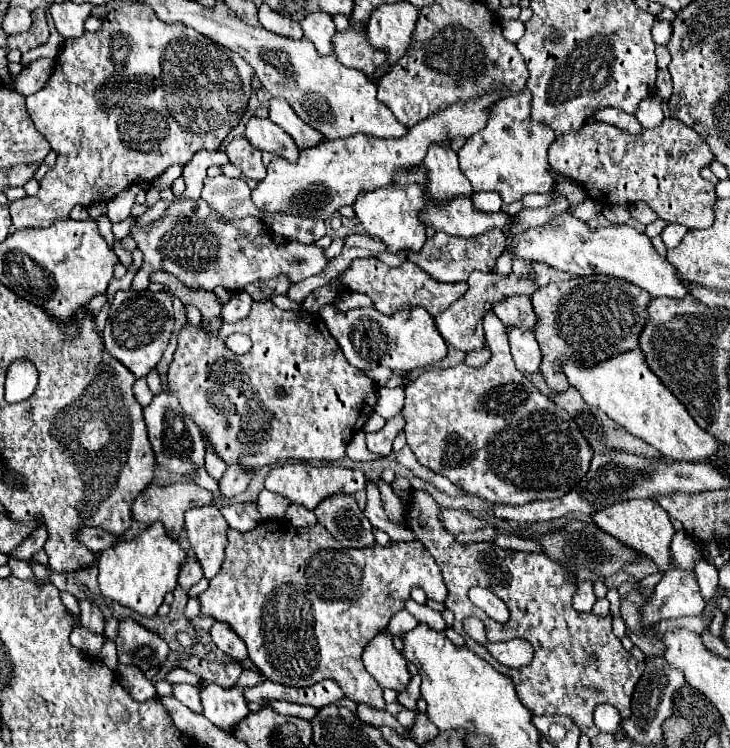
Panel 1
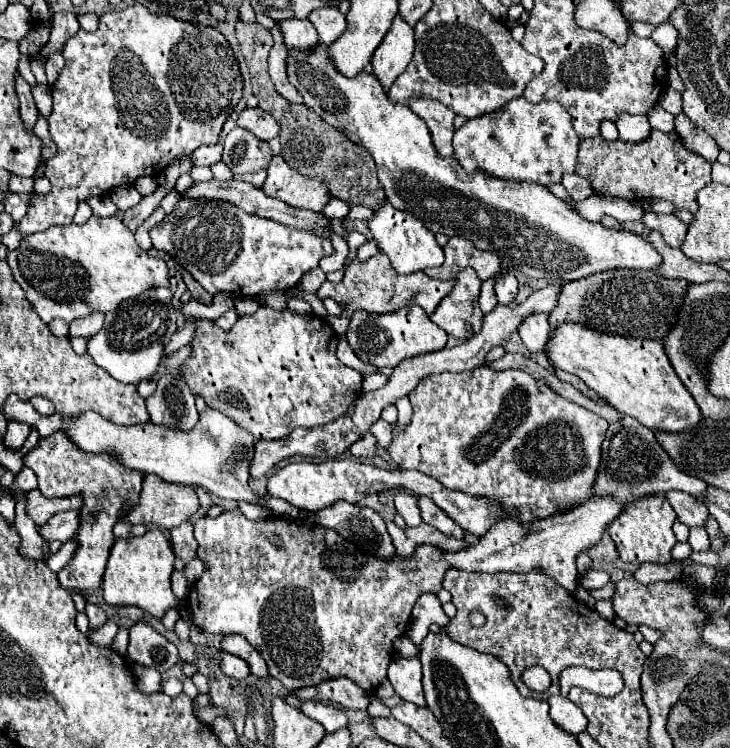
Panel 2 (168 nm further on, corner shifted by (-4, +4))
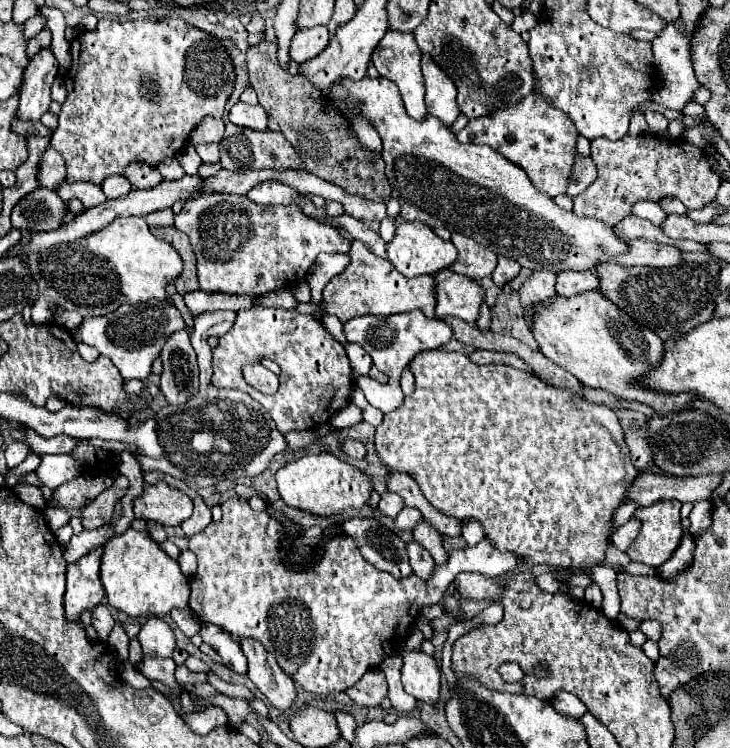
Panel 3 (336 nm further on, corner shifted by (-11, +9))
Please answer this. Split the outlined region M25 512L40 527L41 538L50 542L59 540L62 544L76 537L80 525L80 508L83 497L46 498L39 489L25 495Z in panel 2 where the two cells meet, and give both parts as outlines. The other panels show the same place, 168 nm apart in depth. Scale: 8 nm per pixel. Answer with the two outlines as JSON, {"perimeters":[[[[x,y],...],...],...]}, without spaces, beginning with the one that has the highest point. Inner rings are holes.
{"perimeters":[[[[37,488],[28,492],[25,496],[25,512],[40,528],[56,513],[69,511],[69,509],[80,509],[83,504],[83,497],[80,494],[70,497],[46,498]]],[[[69,509],[53,515],[48,522],[41,525],[41,538],[50,542],[59,540],[62,544],[76,537],[80,525],[80,509]]]]}

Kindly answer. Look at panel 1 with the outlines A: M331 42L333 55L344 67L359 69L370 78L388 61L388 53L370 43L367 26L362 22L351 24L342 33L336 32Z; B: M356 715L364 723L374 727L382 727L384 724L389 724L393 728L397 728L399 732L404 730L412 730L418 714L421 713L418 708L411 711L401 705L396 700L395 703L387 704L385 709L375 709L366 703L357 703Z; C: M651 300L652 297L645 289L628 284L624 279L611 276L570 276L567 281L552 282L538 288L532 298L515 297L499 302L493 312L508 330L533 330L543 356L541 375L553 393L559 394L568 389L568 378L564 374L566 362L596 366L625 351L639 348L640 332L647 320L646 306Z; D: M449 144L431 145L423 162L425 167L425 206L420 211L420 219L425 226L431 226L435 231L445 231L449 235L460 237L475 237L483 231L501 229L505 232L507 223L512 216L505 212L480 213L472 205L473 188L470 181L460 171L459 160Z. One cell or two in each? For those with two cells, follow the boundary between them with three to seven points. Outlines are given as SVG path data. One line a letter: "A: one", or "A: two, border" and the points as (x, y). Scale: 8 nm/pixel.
A: one
B: two, border (384, 709), (395, 719), (405, 729)
C: two, border (531, 298), (531, 304), (538, 316), (538, 323), (534, 330)
D: two, border (470, 197), (455, 197), (449, 202), (440, 205), (426, 199)

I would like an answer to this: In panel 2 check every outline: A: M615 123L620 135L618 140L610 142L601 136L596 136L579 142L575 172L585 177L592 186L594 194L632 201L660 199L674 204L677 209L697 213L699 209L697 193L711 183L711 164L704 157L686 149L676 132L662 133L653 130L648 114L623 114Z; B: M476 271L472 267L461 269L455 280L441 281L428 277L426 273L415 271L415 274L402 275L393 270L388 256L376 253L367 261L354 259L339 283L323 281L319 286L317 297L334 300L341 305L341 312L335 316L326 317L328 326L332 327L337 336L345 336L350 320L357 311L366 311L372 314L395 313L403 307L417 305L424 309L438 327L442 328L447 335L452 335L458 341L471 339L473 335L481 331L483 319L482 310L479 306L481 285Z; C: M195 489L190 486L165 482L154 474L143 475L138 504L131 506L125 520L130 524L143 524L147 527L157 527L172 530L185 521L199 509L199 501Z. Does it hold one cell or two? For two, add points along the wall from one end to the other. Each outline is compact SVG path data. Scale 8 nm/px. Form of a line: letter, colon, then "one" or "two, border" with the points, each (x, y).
A: two, border (652, 129), (646, 138), (639, 141), (619, 139)
B: two, border (454, 281), (451, 289), (439, 301), (431, 315)
C: one

